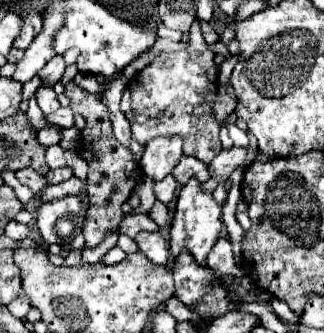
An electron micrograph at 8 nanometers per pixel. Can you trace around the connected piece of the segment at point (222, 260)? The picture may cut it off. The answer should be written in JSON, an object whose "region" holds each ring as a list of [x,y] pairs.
{"region":[[[219,238],[213,250],[207,256],[207,266],[219,276],[219,278],[241,278],[243,270],[233,260],[231,242],[227,238]]]}

